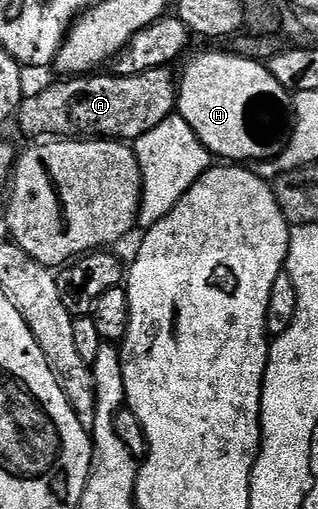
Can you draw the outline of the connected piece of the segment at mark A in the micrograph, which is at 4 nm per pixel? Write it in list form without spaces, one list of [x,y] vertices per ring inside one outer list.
[[[171,67],[166,68],[147,68],[142,74],[130,74],[129,76],[118,76],[115,74],[107,74],[108,76],[96,76],[97,74],[76,74],[71,78],[57,79],[42,94],[34,97],[25,97],[21,102],[18,113],[18,121],[20,120],[20,128],[28,136],[36,136],[32,138],[103,138],[105,140],[118,140],[121,142],[134,142],[138,138],[142,138],[142,134],[150,134],[150,130],[154,130],[154,126],[158,126],[158,122],[166,122],[168,116],[173,115],[178,108],[178,76]]]

